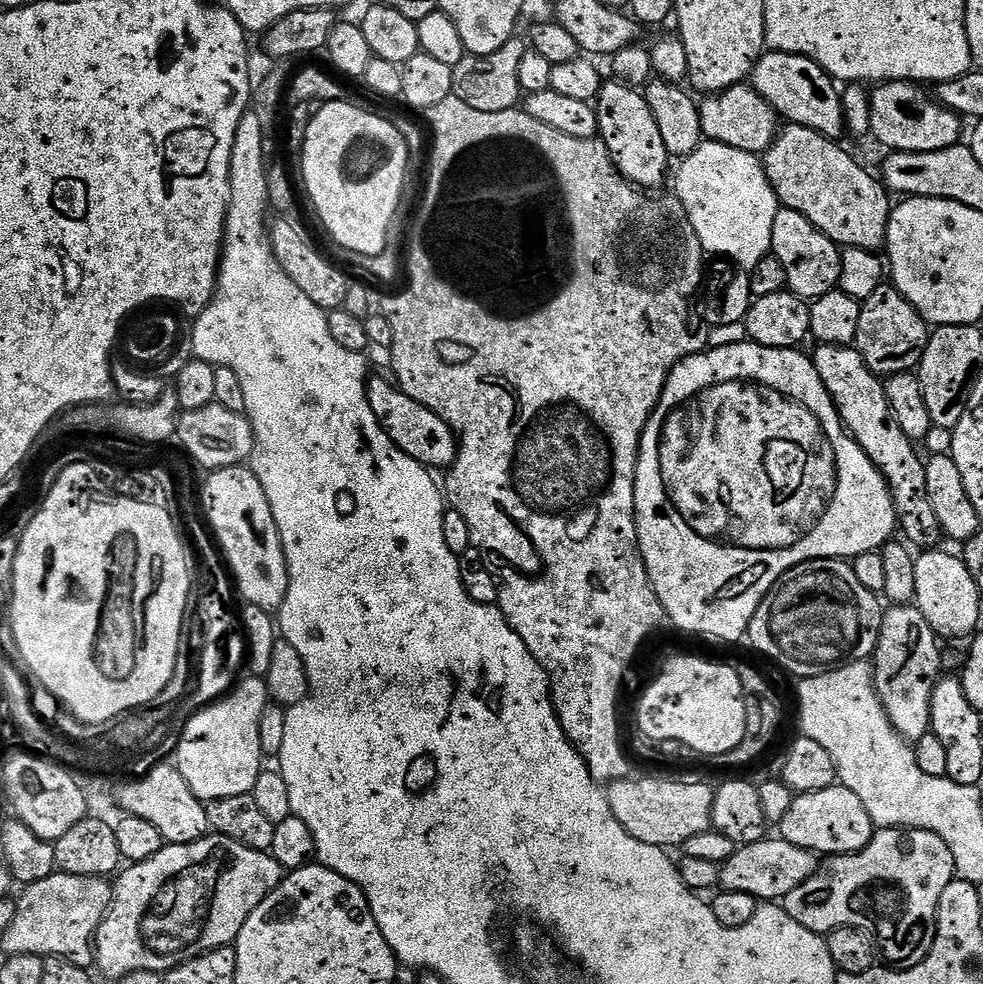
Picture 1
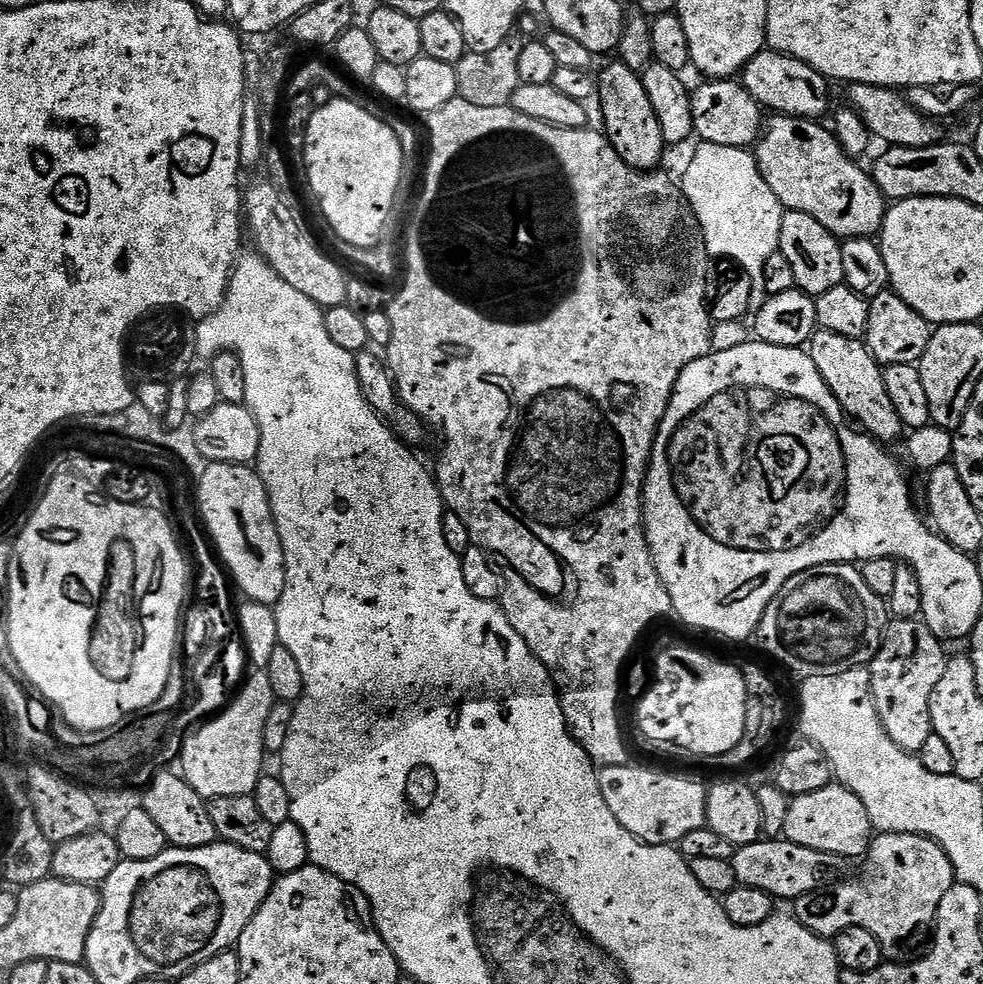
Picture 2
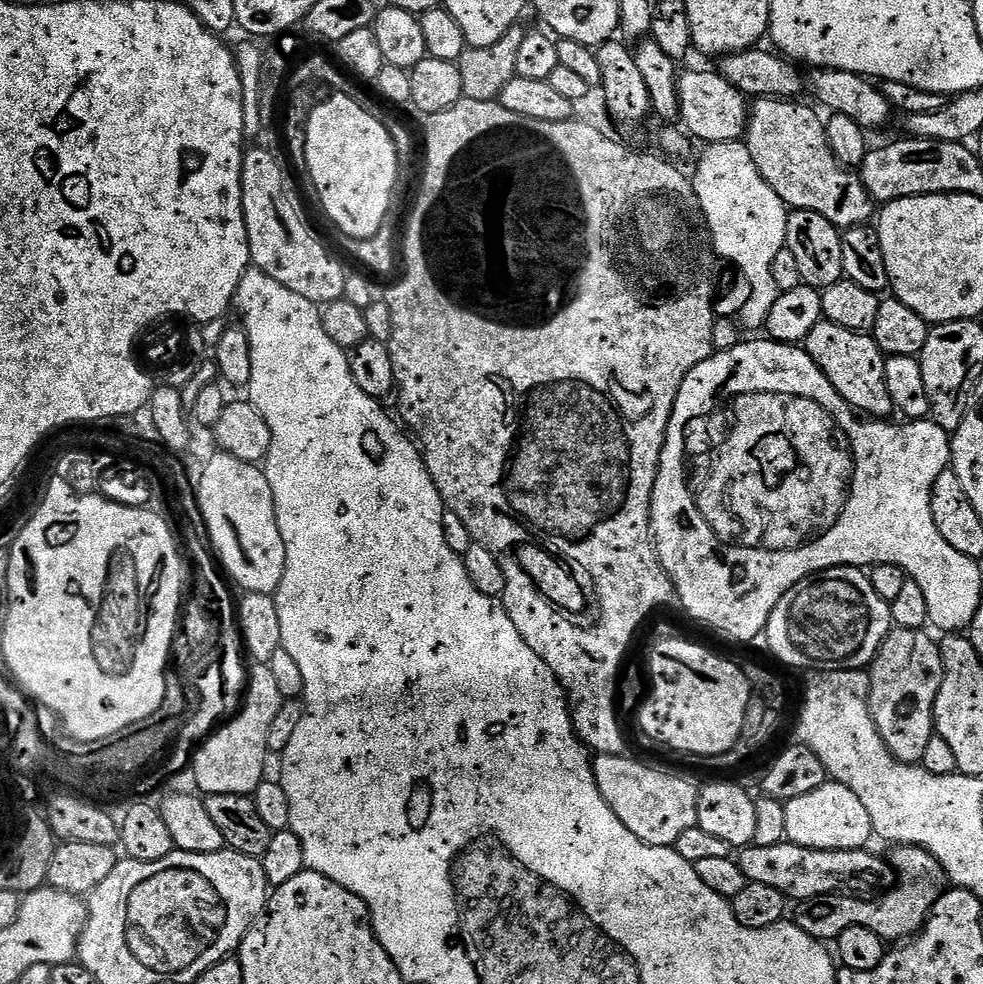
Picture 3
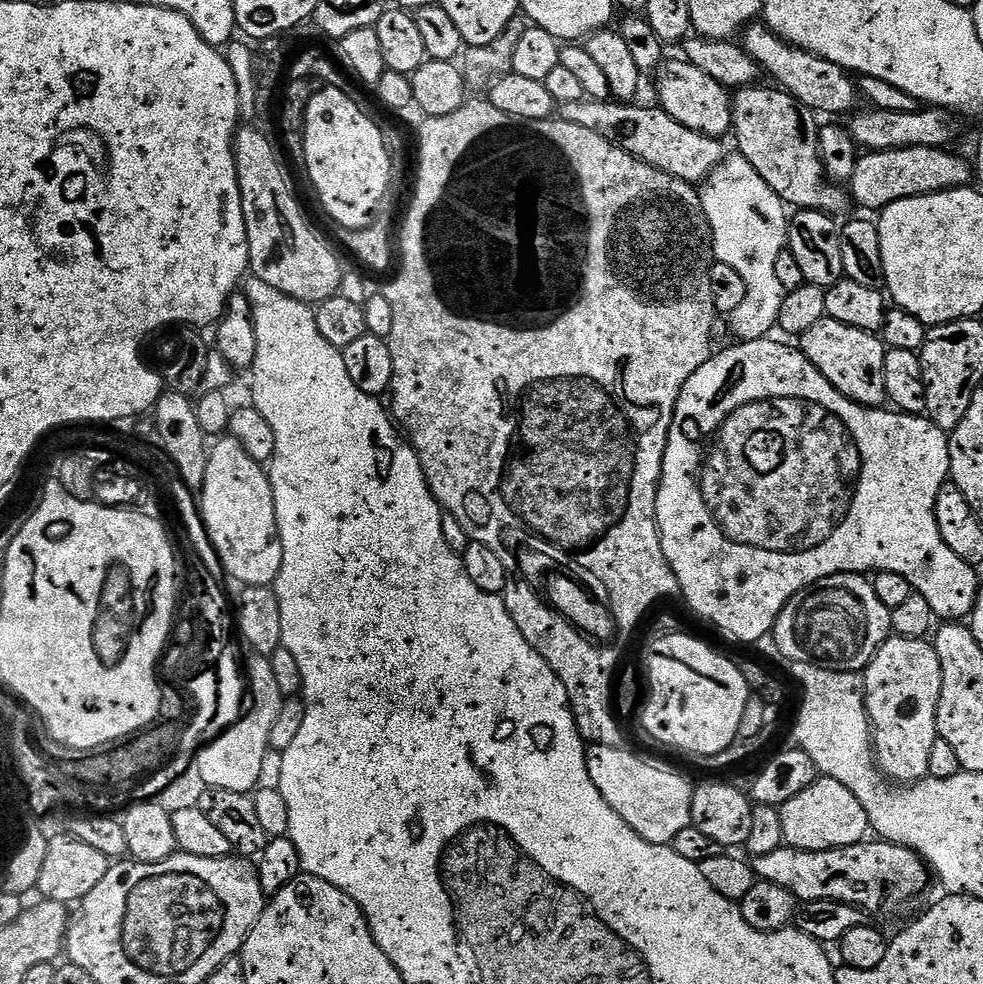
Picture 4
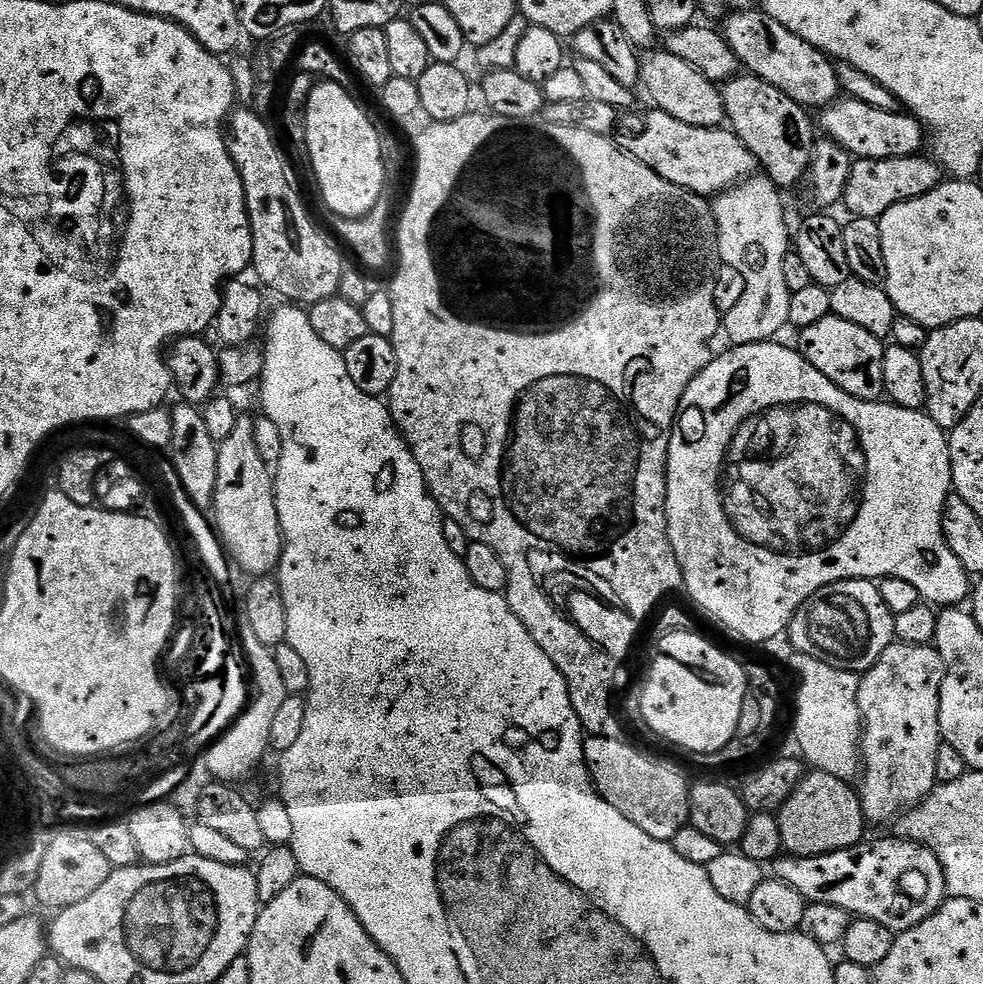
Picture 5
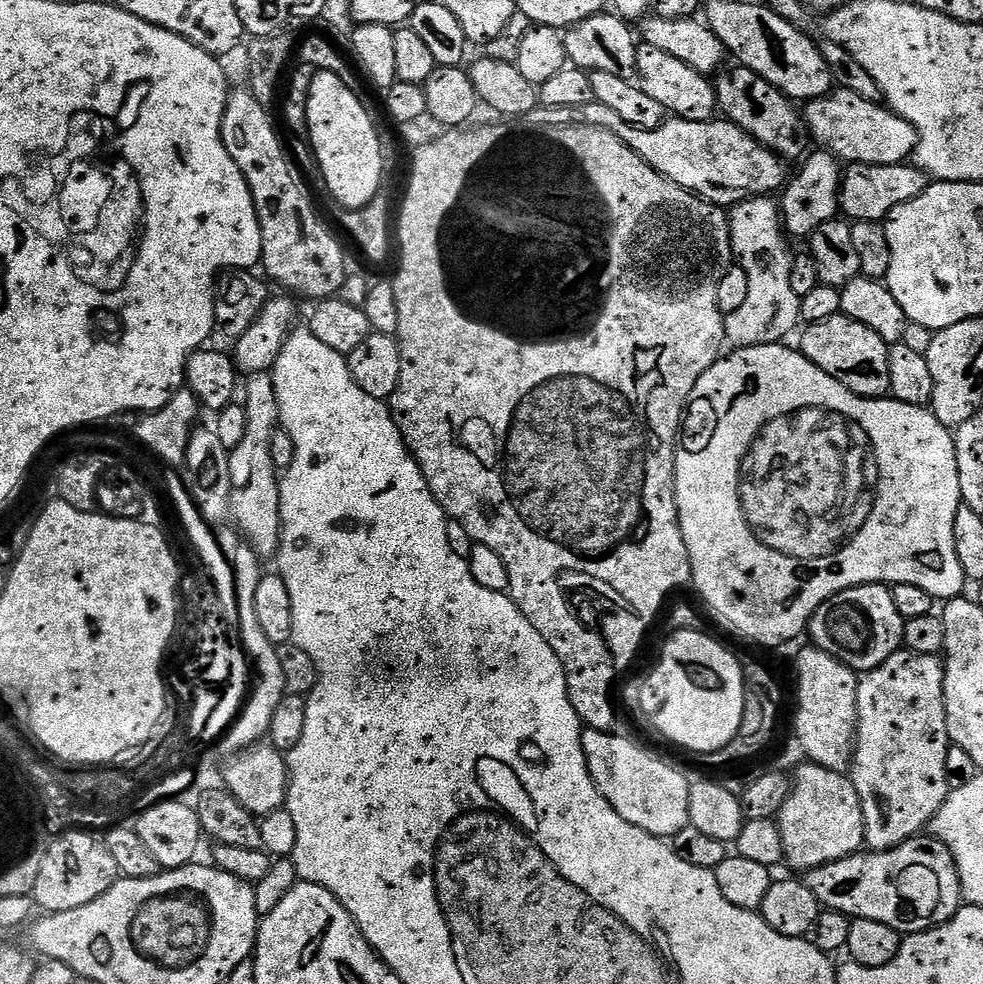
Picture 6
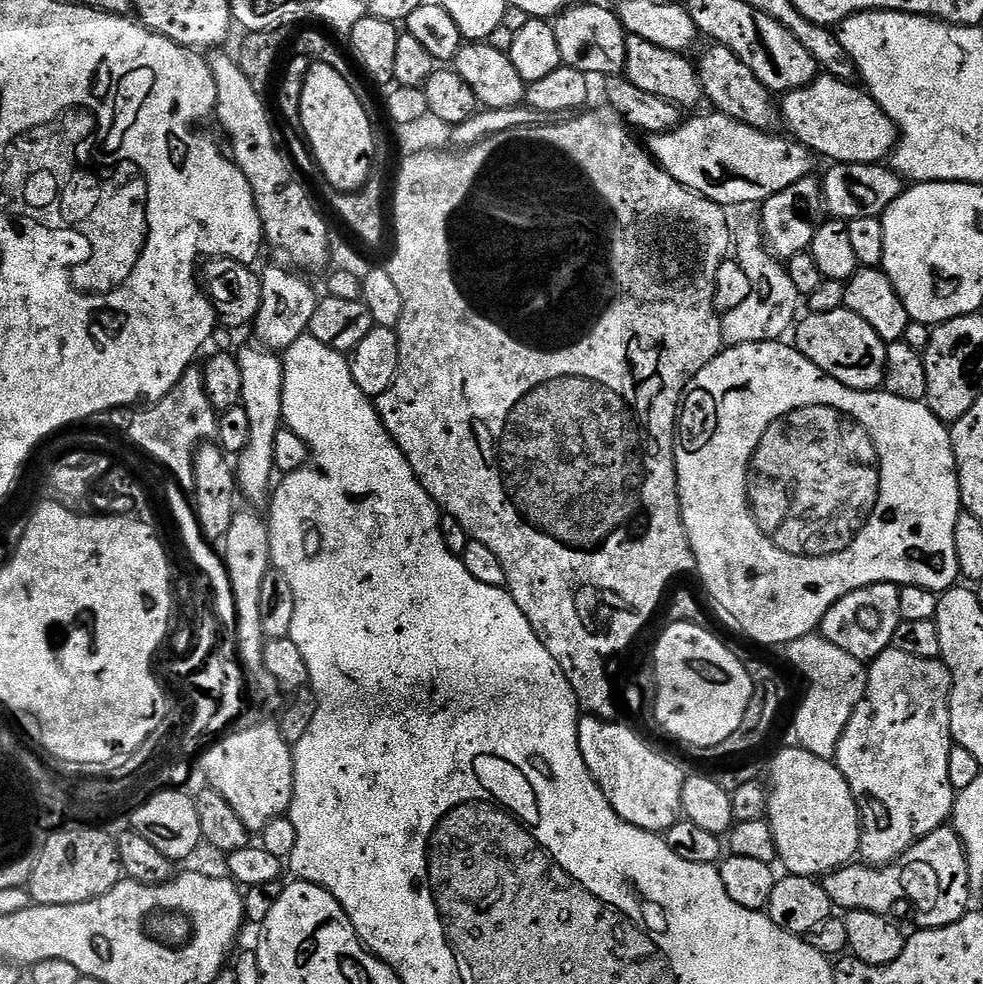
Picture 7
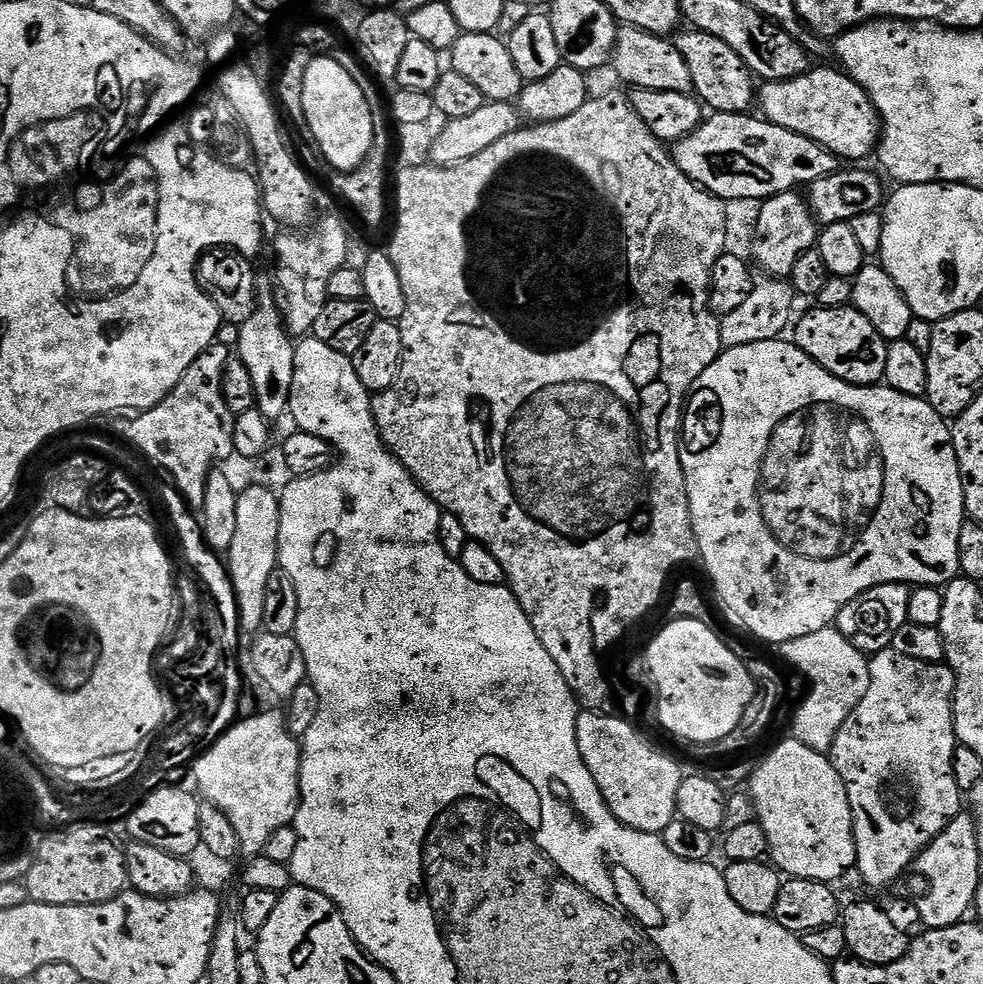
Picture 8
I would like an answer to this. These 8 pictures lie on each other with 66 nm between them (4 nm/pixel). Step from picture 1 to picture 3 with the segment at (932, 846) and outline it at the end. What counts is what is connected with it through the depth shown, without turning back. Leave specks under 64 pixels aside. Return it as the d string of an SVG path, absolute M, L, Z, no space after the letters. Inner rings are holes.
M896 846L891 851L890 863L898 877L891 890L885 891L879 898L861 898L855 894L837 894L806 900L799 905L800 913L794 916L794 922L803 932L821 942L835 941L836 937L842 934L842 930L846 930L850 926L866 926L866 930L874 930L874 934L878 934L885 942L904 942L915 937L923 929L925 920L932 915L932 907L936 905L936 901L946 891L944 867L929 852L921 848Z

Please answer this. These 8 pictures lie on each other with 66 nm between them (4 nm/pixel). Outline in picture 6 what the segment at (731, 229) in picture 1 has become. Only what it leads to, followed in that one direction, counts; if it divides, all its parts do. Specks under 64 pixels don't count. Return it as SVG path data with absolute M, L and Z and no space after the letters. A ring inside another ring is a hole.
M753 196L739 201L731 209L730 227L732 256L735 263L746 270L746 278L750 278L750 294L746 294L746 302L742 302L738 310L725 315L725 341L732 344L733 349L781 343L788 338L784 336L790 335L792 331L795 333L796 324L801 323L801 297L794 294L790 286L792 256L784 245L785 237L782 235L777 201L768 196Z

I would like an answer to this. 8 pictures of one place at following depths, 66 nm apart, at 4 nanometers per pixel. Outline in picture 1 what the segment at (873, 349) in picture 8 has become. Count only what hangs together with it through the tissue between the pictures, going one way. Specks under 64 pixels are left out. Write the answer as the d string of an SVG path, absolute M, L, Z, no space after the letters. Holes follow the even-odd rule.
M820 344L812 356L812 365L818 370L830 398L840 415L840 421L849 434L862 446L874 466L888 481L892 499L896 502L898 524L903 539L920 550L932 550L942 540L940 523L934 518L934 506L926 494L925 461L916 453L917 445L894 422L890 402L884 393L881 377L872 372L855 346Z

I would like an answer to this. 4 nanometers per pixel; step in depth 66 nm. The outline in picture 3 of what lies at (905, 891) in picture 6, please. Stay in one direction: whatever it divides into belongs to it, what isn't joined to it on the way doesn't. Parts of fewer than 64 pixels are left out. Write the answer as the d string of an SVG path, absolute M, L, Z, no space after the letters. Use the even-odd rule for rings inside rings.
M787 842L778 846L749 846L739 853L738 863L750 882L762 882L762 886L774 886L774 890L782 890L789 901L803 902L819 896L837 894L855 894L861 898L883 893L895 885L898 877L889 861L875 856L872 850L855 848L854 850L814 850L803 848Z

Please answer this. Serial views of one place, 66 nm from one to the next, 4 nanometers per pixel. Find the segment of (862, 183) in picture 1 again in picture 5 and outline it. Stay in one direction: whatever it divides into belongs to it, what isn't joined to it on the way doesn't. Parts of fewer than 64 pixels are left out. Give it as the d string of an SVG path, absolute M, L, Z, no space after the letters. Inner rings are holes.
M751 74L733 76L723 85L722 91L727 123L737 138L756 156L756 163L762 169L763 175L767 176L780 190L794 187L799 180L801 183L807 177L808 165L812 163L812 147L818 139L813 117L812 120L808 117L811 116L809 109L794 102L794 98L786 98L786 94L782 94L782 90L770 86L770 82Z

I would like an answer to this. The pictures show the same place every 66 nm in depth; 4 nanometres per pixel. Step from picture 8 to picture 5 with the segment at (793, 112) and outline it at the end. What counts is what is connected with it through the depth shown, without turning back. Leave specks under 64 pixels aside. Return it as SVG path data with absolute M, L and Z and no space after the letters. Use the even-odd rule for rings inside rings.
M840 98L836 103L823 109L819 116L819 131L827 139L838 142L851 156L861 160L906 158L917 155L926 144L924 125L915 116L904 110L898 112L874 110L874 106L866 106L866 102L861 100Z

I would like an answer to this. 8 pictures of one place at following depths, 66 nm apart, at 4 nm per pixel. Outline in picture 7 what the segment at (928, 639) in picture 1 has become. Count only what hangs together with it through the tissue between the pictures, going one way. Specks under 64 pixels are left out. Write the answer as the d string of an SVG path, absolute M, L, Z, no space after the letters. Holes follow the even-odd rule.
M894 647L878 654L867 669L864 696L838 742L834 763L842 778L846 778L860 811L859 859L883 866L899 858L910 845L926 838L926 834L949 823L957 794L950 786L950 774L946 770L950 767L950 750L954 746L948 713L952 679L943 660L914 658L914 654L902 654L902 650Z

